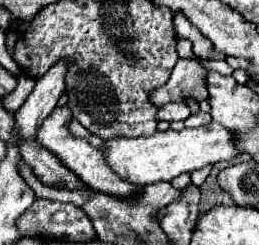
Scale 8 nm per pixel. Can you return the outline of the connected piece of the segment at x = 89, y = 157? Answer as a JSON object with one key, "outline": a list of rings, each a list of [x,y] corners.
{"outline":[[[58,106],[58,108],[44,120],[44,124],[40,126],[36,140],[38,140],[42,146],[46,146],[50,152],[54,152],[54,154],[56,154],[74,174],[78,174],[78,178],[82,178],[82,182],[86,182],[90,188],[102,190],[102,192],[106,192],[106,194],[116,194],[116,196],[122,196],[122,198],[128,198],[128,194],[132,196],[134,192],[138,192],[138,190],[140,190],[138,186],[120,180],[120,178],[106,166],[106,162],[102,160],[102,154],[100,154],[96,148],[92,148],[84,138],[74,138],[74,136],[68,132],[66,122],[68,122],[70,118],[72,118],[70,110],[68,110],[66,106],[62,106],[62,108]]]}

